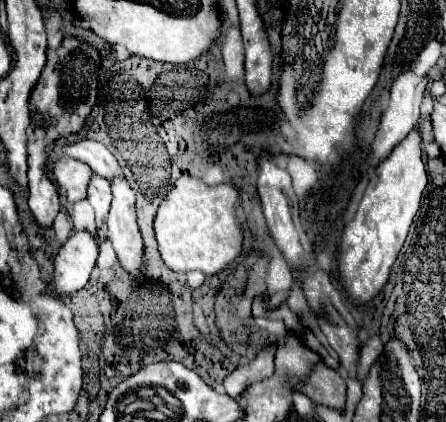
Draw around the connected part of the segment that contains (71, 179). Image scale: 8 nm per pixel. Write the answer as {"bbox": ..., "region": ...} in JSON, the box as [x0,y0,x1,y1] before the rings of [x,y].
{"bbox":[54,157,92,203],"region":[[[62,157],[58,163],[54,163],[54,179],[60,187],[66,189],[68,203],[76,203],[86,197],[88,183],[92,179],[92,169],[86,163],[80,163],[76,159]]]}

